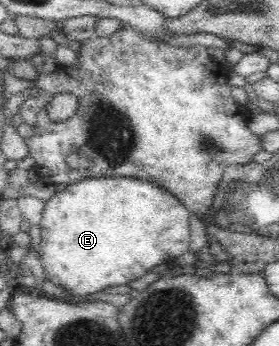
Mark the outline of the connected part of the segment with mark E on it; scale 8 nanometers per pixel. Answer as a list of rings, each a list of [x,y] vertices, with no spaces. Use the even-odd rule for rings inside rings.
[[[88,177],[78,181],[76,184],[67,185],[63,192],[57,192],[47,200],[44,205],[44,212],[40,223],[41,238],[40,256],[44,266],[45,277],[55,285],[62,286],[69,290],[69,296],[86,296],[102,292],[103,288],[108,286],[127,285],[129,281],[139,279],[145,275],[147,270],[151,270],[157,264],[164,264],[168,260],[174,260],[185,254],[190,249],[191,231],[190,231],[190,213],[175,195],[169,193],[169,190],[159,187],[153,181],[145,181],[133,177]]]

